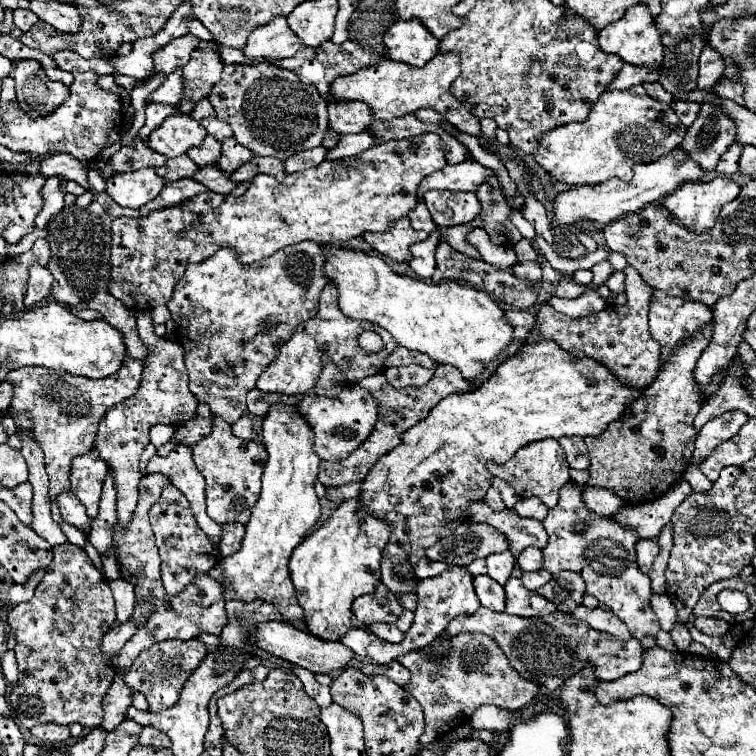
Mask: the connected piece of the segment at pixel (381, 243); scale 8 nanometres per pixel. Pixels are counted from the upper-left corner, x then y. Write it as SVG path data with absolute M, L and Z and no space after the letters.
M403 218L403 220L397 220L387 232L365 232L363 238L379 254L385 254L395 262L409 262L411 260L409 246L415 242L427 240L429 234L413 230L409 218Z

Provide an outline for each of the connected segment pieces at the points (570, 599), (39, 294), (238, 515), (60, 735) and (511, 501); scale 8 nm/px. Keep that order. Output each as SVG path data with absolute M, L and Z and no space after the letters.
M561 570L559 574L555 574L551 578L551 582L541 586L537 590L537 594L547 598L549 602L553 602L557 606L557 610L571 612L581 604L581 598L585 594L585 582L579 574Z
M33 264L29 270L29 286L27 286L27 294L25 294L25 308L33 308L37 302L45 300L51 294L51 284L53 284L53 276L51 272L41 266L41 264Z
M213 416L213 430L209 436L193 446L193 460L207 482L207 514L219 524L247 524L251 518L251 508L255 506L261 492L261 474L267 462L267 450L257 442L237 438L231 432L231 424L227 424L219 416Z
M41 724L31 728L31 734L43 742L43 744L57 744L69 740L69 728L67 726L55 726L55 724Z
M493 476L493 478L491 478L491 482L493 482L493 486L497 486L497 490L501 492L505 506L507 506L507 508L513 508L513 506L515 506L515 502L519 500L519 496L515 494L515 490L513 490L507 482L503 482L501 478L497 478L497 476Z

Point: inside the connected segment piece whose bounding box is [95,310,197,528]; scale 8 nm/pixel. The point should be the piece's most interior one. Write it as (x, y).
(123, 434)

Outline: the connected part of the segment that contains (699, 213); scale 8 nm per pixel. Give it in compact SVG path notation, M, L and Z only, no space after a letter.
M715 176L709 182L687 182L663 200L663 206L693 232L709 230L721 208L735 200L741 186L735 180Z

